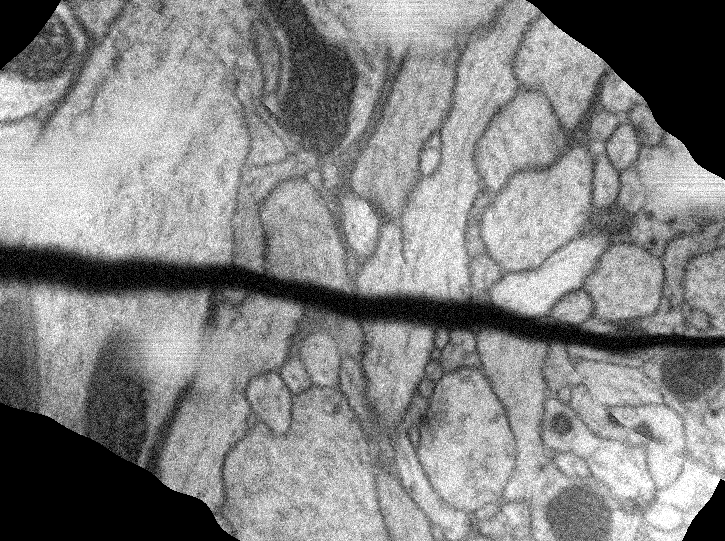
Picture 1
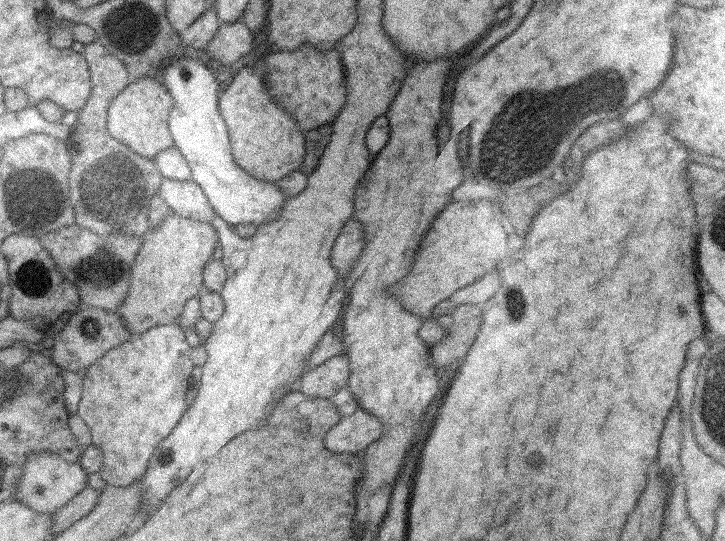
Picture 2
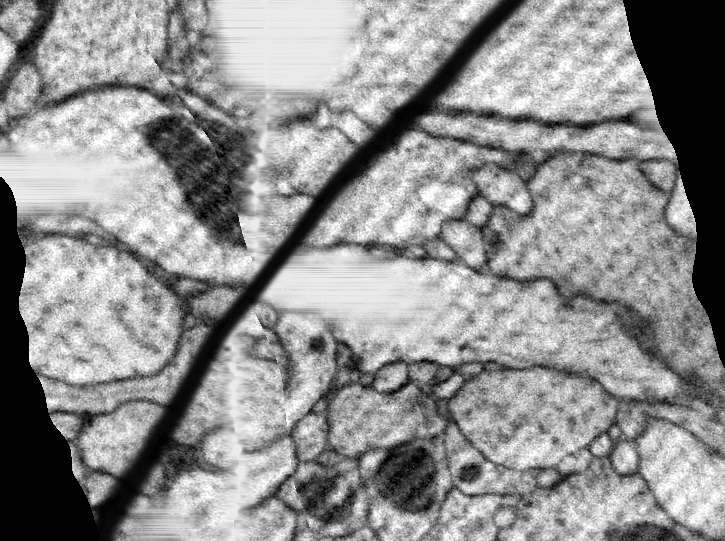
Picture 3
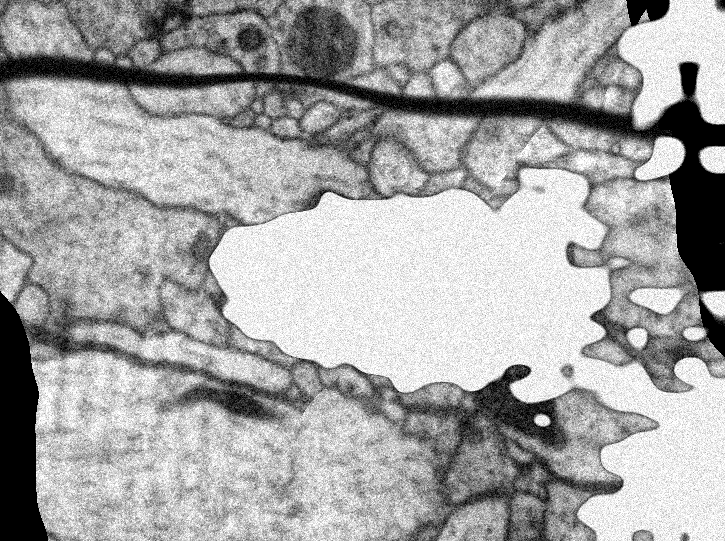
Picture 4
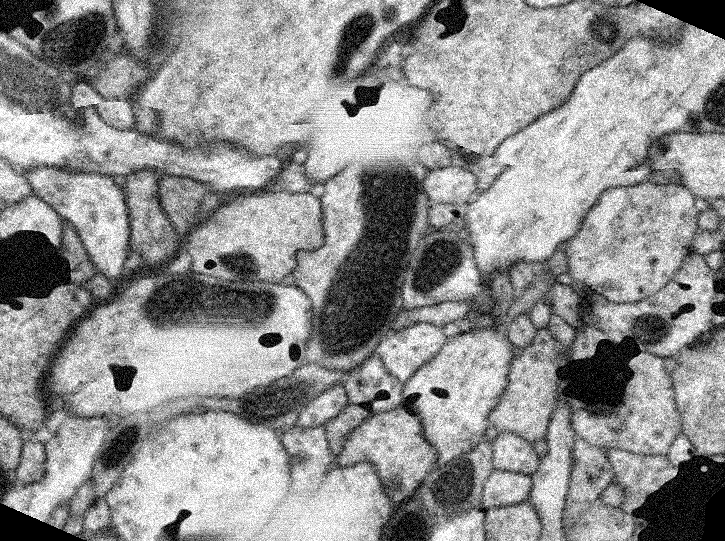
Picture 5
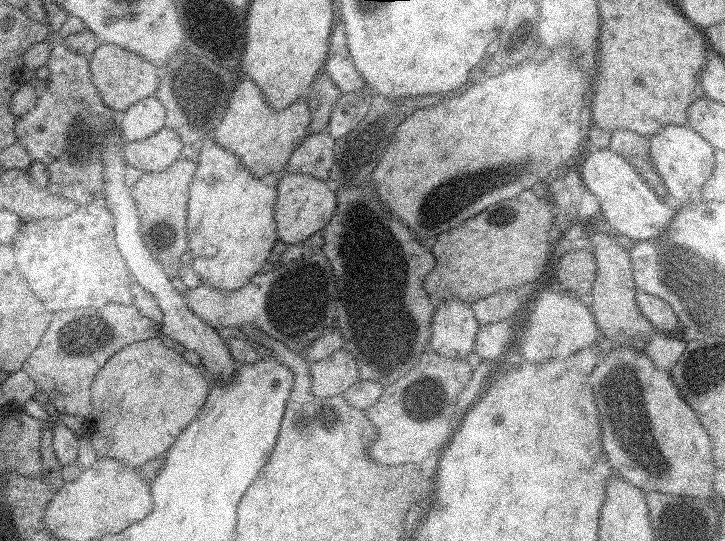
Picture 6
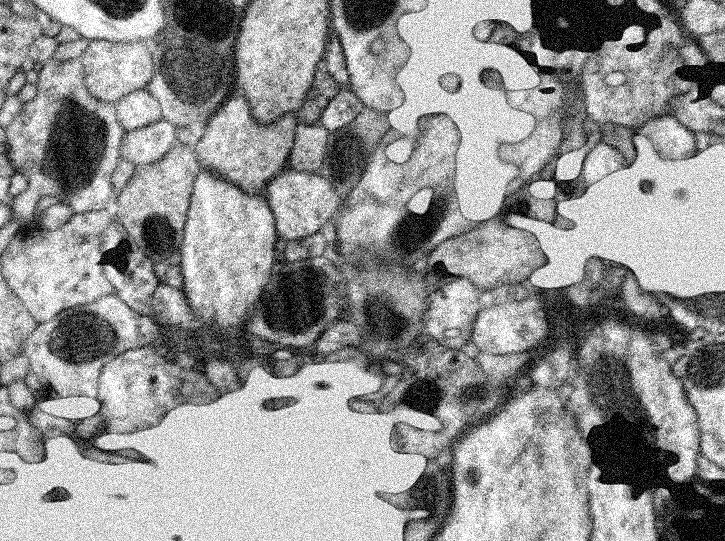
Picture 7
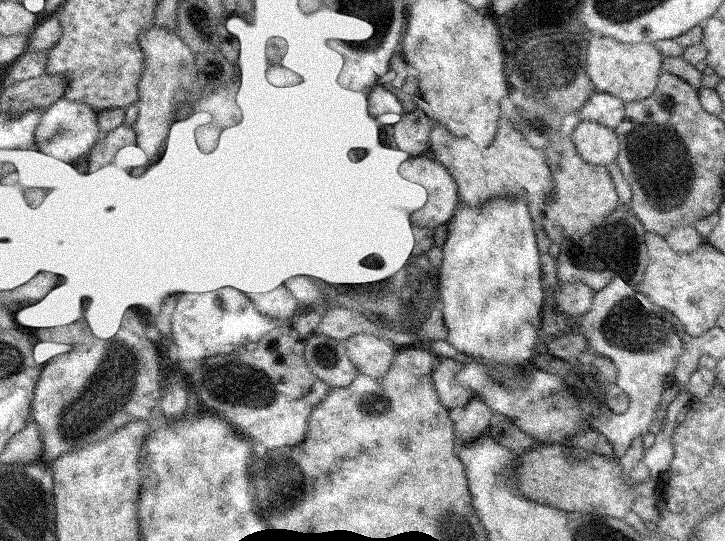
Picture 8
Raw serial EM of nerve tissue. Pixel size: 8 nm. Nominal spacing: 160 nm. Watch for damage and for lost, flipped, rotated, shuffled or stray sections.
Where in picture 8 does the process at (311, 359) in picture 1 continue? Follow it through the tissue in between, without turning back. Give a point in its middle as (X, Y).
(370, 355)

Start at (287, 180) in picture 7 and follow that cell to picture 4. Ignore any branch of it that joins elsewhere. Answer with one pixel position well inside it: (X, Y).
(392, 173)

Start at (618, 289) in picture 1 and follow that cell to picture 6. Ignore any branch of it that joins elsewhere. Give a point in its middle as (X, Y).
(121, 77)

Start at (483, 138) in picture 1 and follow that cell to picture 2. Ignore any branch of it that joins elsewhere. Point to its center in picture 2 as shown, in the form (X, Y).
(313, 88)

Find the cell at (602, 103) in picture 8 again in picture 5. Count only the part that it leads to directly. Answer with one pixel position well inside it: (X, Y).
(502, 487)

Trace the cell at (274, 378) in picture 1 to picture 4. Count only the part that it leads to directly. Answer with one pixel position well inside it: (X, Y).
(197, 317)

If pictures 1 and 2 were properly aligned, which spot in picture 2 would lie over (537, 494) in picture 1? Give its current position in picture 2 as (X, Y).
(56, 386)

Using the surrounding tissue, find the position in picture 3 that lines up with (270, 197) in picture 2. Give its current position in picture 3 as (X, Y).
(284, 337)

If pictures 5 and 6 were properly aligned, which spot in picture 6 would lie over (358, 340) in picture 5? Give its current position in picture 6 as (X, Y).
(350, 201)

